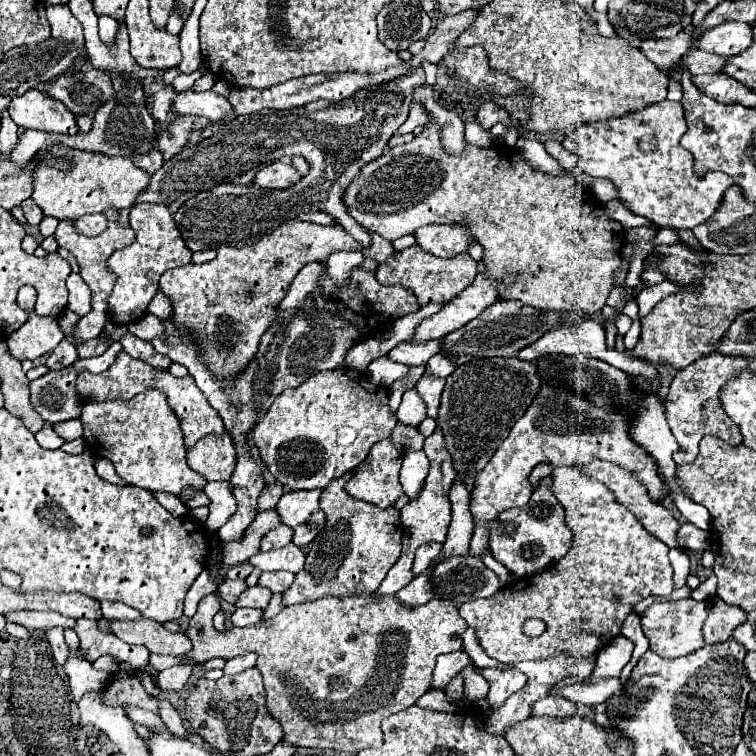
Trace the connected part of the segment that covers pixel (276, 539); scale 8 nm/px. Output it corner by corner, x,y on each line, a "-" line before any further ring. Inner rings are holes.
280,524
276,530
270,530
270,534
266,534
266,538
262,538
262,552
270,552
276,548
284,548
292,544
292,528
286,524

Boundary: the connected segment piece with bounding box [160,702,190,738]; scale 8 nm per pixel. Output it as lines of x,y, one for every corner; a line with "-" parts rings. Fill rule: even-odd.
164,702
162,704
162,710
160,710
160,718
164,720
164,724
168,726
168,730
174,734
174,736
180,736
180,738
190,738
184,722
182,722
182,716
168,704

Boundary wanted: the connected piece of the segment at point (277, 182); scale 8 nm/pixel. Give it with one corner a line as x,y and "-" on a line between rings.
270,162
266,168
256,170
252,182
262,188
286,188
294,184
300,178
300,174
294,174
290,164
284,162

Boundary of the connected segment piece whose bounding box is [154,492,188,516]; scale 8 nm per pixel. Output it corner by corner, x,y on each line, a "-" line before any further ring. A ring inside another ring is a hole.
154,492
154,496
156,496
156,500
158,500
168,512
172,512
174,516
184,516
184,514
188,512
188,508
182,504
182,500
180,500
178,496
174,496
174,494

